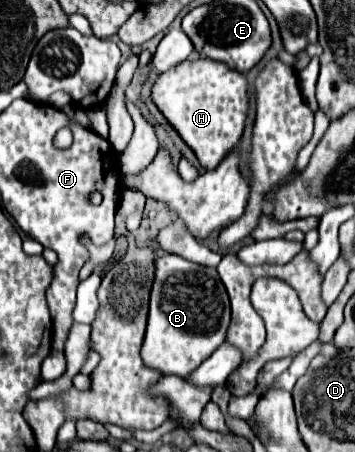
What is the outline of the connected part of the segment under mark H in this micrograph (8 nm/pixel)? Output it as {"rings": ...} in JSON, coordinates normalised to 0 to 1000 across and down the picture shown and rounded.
{"rings":[[[586,128],[518,133],[445,168],[428,217],[473,270],[501,288],[513,310],[546,332],[563,363],[586,376],[614,367],[687,292],[704,221],[699,177],[682,159],[631,146],[631,137]]]}

